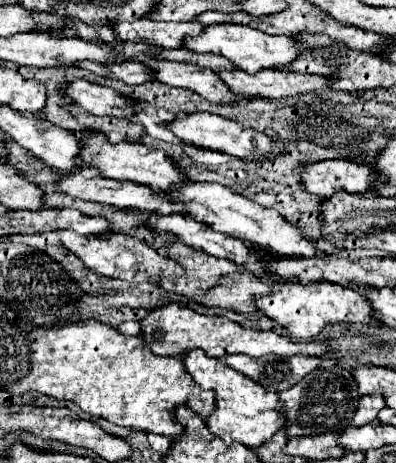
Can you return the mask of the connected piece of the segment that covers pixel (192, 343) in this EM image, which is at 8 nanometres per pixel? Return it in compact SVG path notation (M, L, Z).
M177 302L151 310L147 316L141 318L139 324L141 324L141 338L145 340L149 350L159 356L181 356L193 348L201 348L207 356L213 356L213 358L223 358L227 354L247 354L255 358L267 356L267 354L321 356L327 350L327 346L319 342L293 342L291 338L279 336L275 332L257 332L251 328L243 328L223 316L203 316Z

